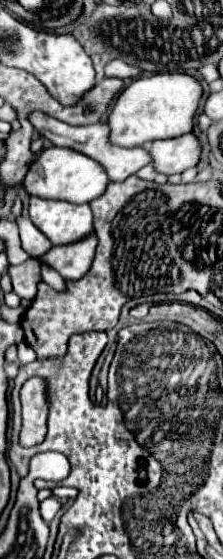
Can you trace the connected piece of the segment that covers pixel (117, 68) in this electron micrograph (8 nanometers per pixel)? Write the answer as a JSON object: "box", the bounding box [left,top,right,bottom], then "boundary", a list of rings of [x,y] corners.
{"box":[105,60,141,80],"boundary":[[[113,60],[113,62],[107,64],[105,74],[107,74],[107,76],[117,76],[117,78],[123,78],[123,80],[131,80],[131,78],[137,78],[137,76],[141,74],[141,70],[135,70],[135,68],[131,68],[131,66],[127,66],[125,62]]]}

